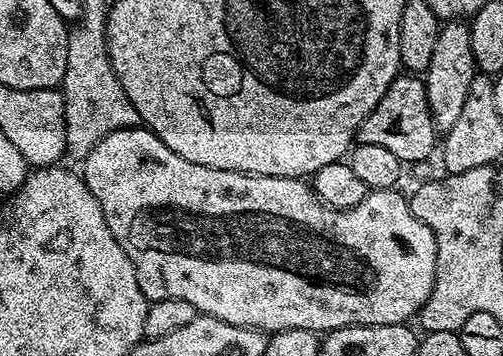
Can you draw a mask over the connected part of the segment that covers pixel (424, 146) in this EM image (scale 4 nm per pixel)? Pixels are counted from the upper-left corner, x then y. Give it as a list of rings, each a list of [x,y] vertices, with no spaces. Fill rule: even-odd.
[[[400,74],[385,90],[381,102],[361,122],[357,133],[358,143],[369,146],[385,146],[392,154],[404,162],[426,159],[437,148],[437,129],[429,104],[423,80],[415,74]],[[436,136],[436,140],[435,140]]]

